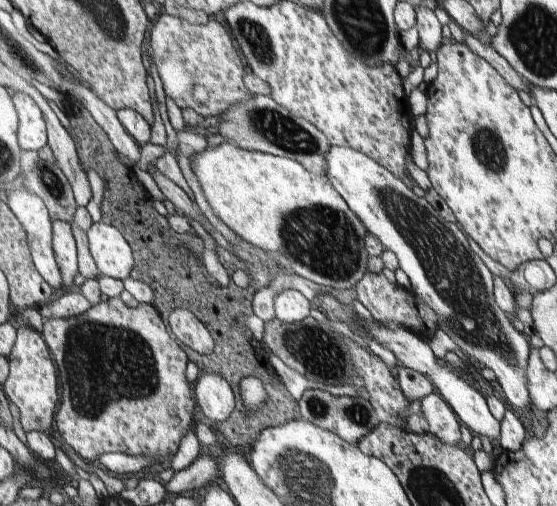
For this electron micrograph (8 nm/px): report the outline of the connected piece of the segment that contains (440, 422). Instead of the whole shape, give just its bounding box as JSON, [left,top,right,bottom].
[420,392,460,445]

